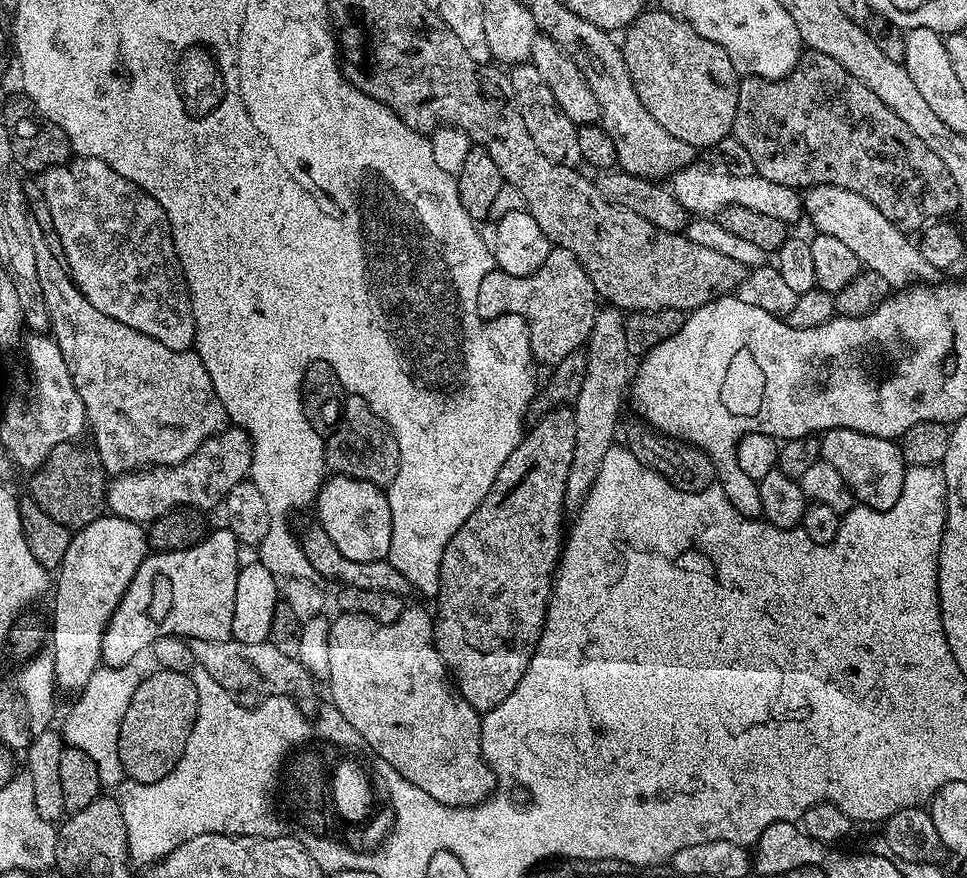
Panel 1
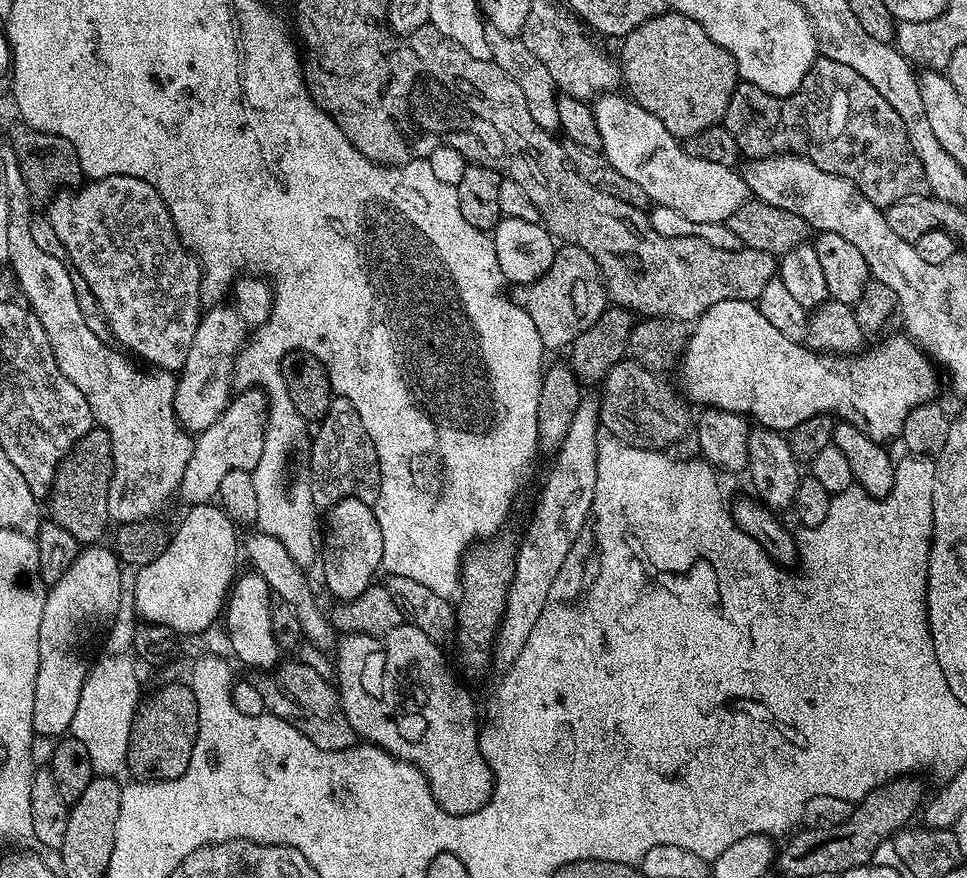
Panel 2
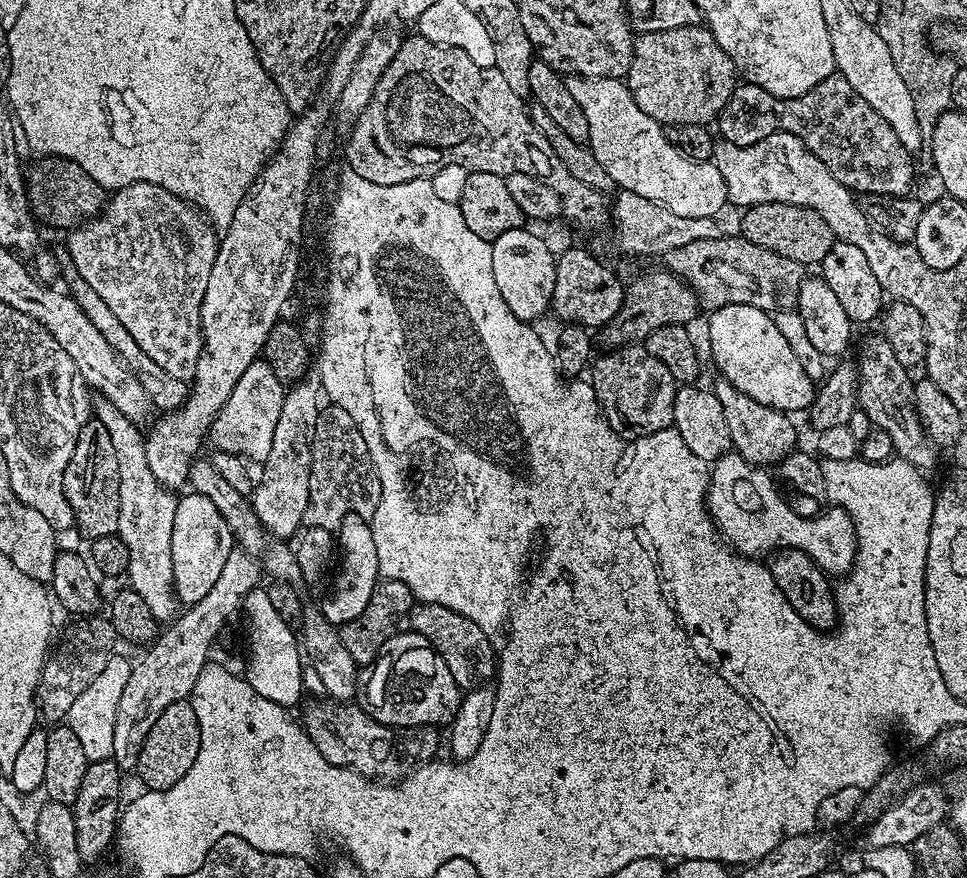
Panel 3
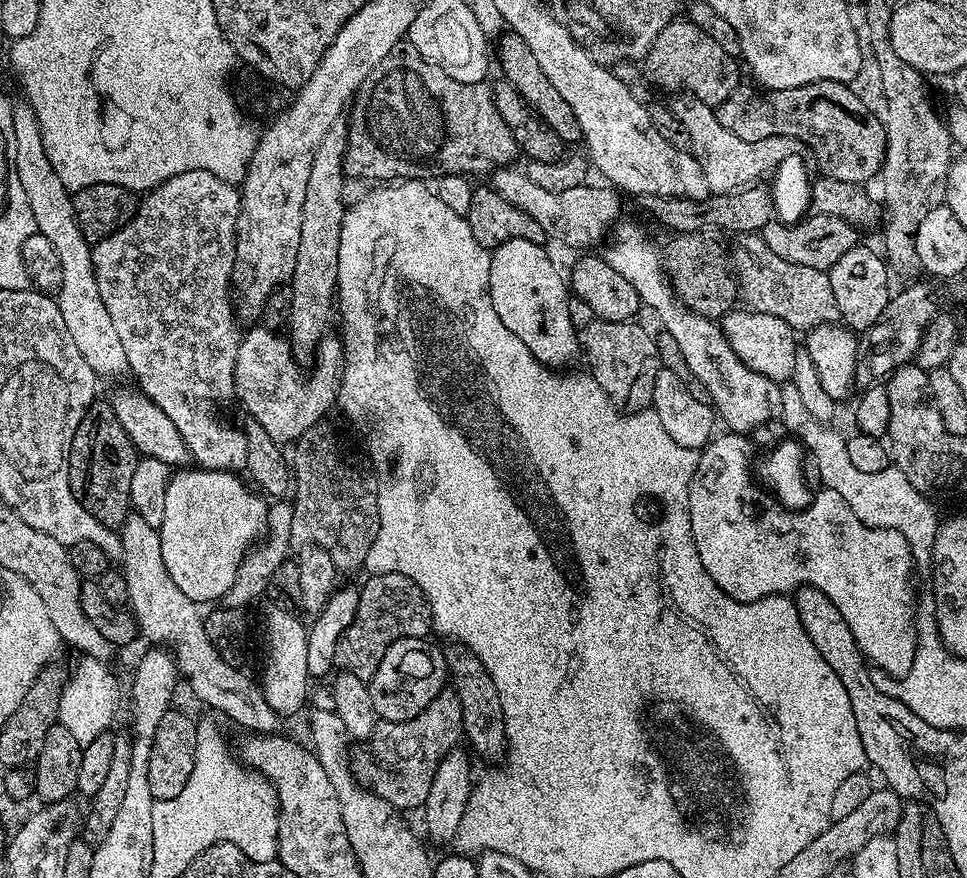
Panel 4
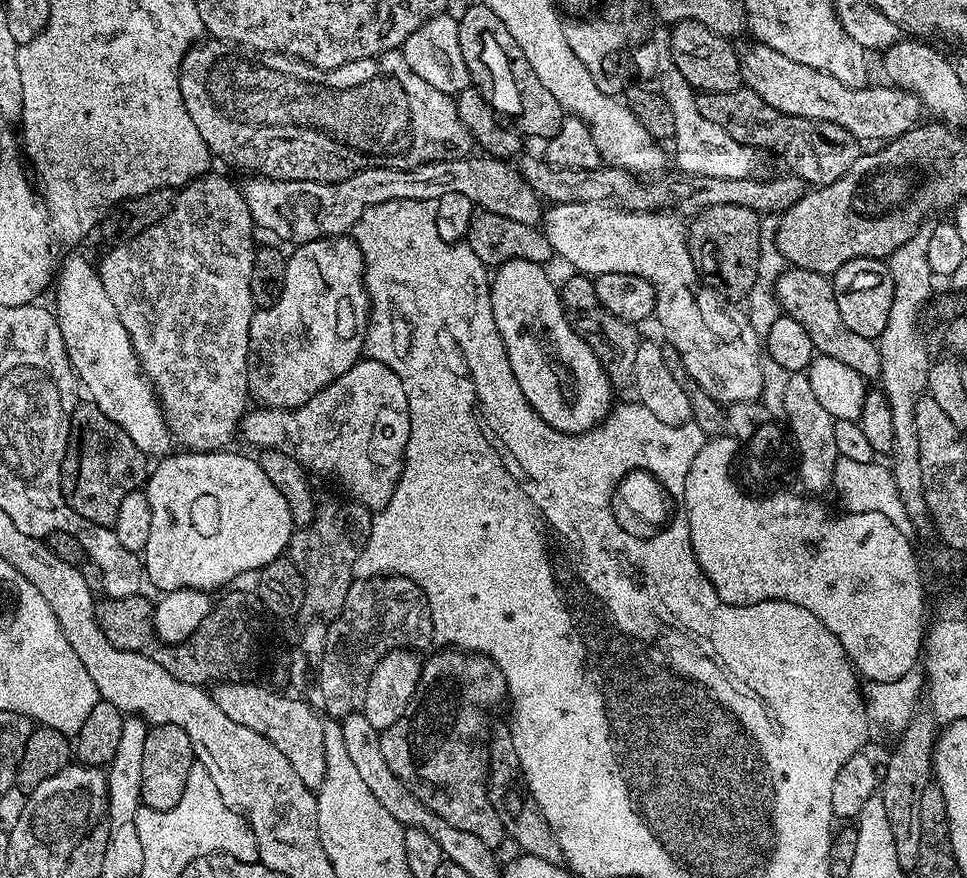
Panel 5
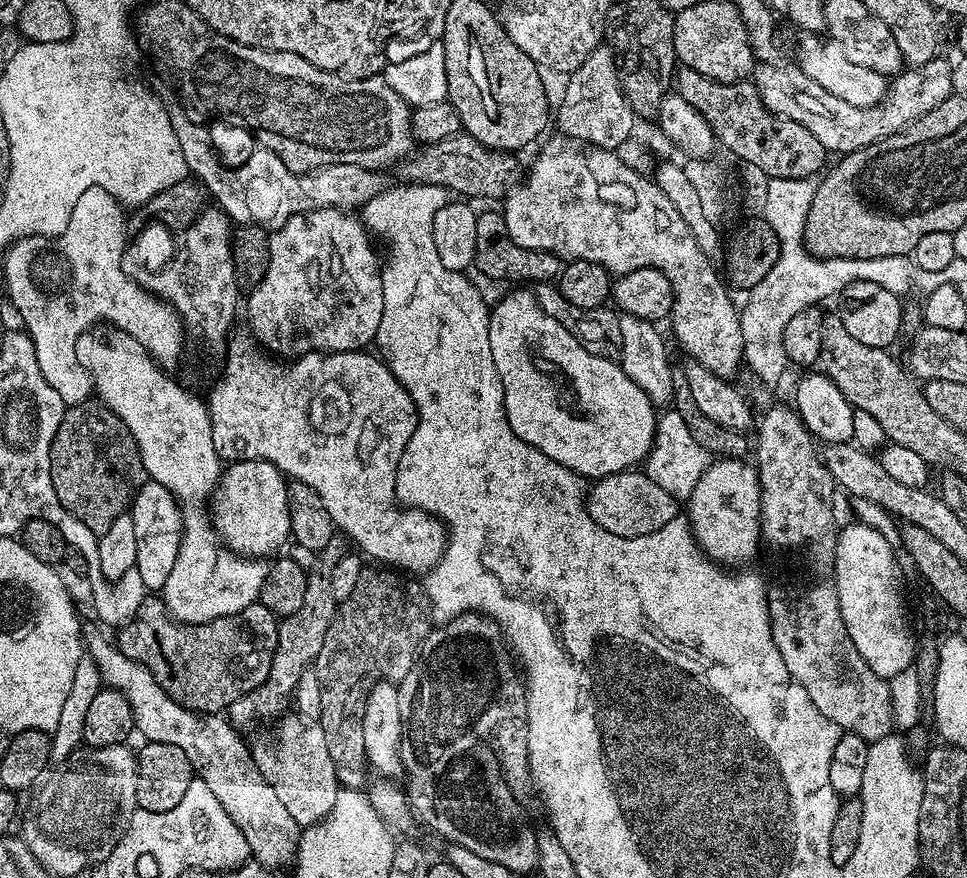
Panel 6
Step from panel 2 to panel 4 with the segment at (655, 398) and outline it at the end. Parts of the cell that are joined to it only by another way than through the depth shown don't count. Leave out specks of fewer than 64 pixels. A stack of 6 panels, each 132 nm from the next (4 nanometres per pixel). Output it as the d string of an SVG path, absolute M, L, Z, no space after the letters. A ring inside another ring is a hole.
M594 318L582 330L582 356L588 359L587 371L602 386L610 402L625 412L642 412L651 405L654 378L662 366L657 341L632 320L610 322Z

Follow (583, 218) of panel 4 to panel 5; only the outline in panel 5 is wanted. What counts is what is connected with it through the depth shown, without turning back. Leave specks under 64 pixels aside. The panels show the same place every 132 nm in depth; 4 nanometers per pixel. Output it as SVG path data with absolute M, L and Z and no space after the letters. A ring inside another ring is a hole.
M469 154L467 156L459 156L456 160L435 160L434 162L426 162L425 164L419 164L413 168L367 168L361 172L355 172L350 178L345 180L339 180L333 184L323 184L322 182L314 182L313 180L281 180L279 178L273 178L263 174L253 175L245 184L242 184L242 191L244 193L244 201L246 206L250 210L252 215L252 223L257 229L265 228L268 232L273 232L280 240L292 240L293 245L304 244L308 240L320 240L323 236L343 236L351 233L352 228L358 222L358 218L364 216L366 210L370 210L374 206L378 206L382 202L394 202L395 200L430 200L437 201L442 198L442 194L449 192L450 194L462 194L465 198L470 198L470 202L477 209L485 212L493 212L494 214L502 214L506 218L514 218L514 222L522 222L523 224L535 225L542 216L542 200L536 195L536 192L529 186L523 176L520 175L519 171L515 167L512 168L507 159L497 159L495 156L489 156L487 154Z

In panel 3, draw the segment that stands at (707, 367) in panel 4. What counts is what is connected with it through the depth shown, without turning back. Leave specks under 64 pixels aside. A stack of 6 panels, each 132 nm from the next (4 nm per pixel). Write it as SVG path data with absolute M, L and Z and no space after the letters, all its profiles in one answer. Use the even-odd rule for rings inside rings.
M717 379L714 391L718 402L722 402L722 414L726 414L726 427L730 429L732 448L739 452L746 462L757 466L779 465L790 453L797 451L796 428L792 425L793 417L786 412L779 412L770 406L764 406L750 394L742 394L726 379Z

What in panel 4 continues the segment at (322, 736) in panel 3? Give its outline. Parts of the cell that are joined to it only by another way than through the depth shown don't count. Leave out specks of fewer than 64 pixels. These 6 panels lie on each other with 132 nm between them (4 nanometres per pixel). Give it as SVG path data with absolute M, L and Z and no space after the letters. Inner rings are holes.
M445 690L414 718L380 720L366 746L357 747L360 749L351 753L352 772L370 792L395 809L419 809L426 802L430 782L434 782L434 774L442 758L446 758L446 754L461 743L463 736L464 715L460 699L455 692Z

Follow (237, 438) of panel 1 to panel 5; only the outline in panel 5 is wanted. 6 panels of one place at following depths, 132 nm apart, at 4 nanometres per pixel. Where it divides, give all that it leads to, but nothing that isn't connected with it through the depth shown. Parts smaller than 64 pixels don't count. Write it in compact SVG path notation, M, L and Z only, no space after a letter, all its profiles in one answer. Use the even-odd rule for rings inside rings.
M351 235L323 236L320 240L308 240L304 244L295 245L291 250L293 251L292 256L290 252L290 255L287 257L288 265L284 275L282 294L278 294L278 298L270 307L257 307L250 318L250 334L248 335L248 390L251 399L257 405L266 408L297 408L302 406L310 398L314 398L314 394L321 392L329 382L337 380L339 376L346 374L346 370L353 368L364 352L364 339L368 333L368 318L372 311L372 303L368 300L368 291L364 285L362 250L355 240L352 239Z

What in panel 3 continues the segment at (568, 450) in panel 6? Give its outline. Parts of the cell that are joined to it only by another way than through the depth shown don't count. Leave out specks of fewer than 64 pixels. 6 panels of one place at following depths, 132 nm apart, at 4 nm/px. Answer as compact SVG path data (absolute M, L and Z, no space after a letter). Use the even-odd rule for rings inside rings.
M527 227L506 230L506 234L491 241L491 246L494 280L498 282L498 294L502 294L502 302L510 306L510 314L520 320L535 322L544 311L547 313L552 307L557 257L554 252L552 256L542 237L528 231Z

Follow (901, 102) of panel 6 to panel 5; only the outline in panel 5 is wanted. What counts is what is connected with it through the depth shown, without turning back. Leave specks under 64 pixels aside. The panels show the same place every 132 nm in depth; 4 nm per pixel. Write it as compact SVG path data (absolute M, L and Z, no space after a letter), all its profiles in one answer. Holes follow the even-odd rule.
M740 38L734 44L736 56L740 59L743 87L754 90L754 94L758 94L758 98L762 98L762 102L774 106L774 110L778 110L783 116L801 116L807 120L825 120L831 124L837 124L860 142L864 142L864 140L887 142L906 134L911 128L921 123L922 105L920 99L906 90L889 86L887 83L880 84L877 88L872 88L873 86L851 88L838 82L838 78L834 78L828 72L814 70L810 66L802 66L802 62L794 62L794 58L786 58L786 54L778 54L778 50L766 46L761 40L752 38L749 41L747 44L744 38Z

